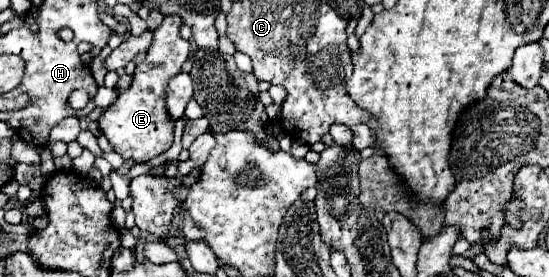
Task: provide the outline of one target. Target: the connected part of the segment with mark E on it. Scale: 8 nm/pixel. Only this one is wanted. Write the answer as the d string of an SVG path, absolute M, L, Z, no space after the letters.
M165 17L161 27L153 31L153 43L147 51L147 59L137 65L131 87L117 97L113 105L101 115L99 129L115 147L123 159L135 159L137 163L147 163L159 153L173 145L173 119L167 111L167 85L181 73L181 65L191 53L191 41L179 35L179 17Z

